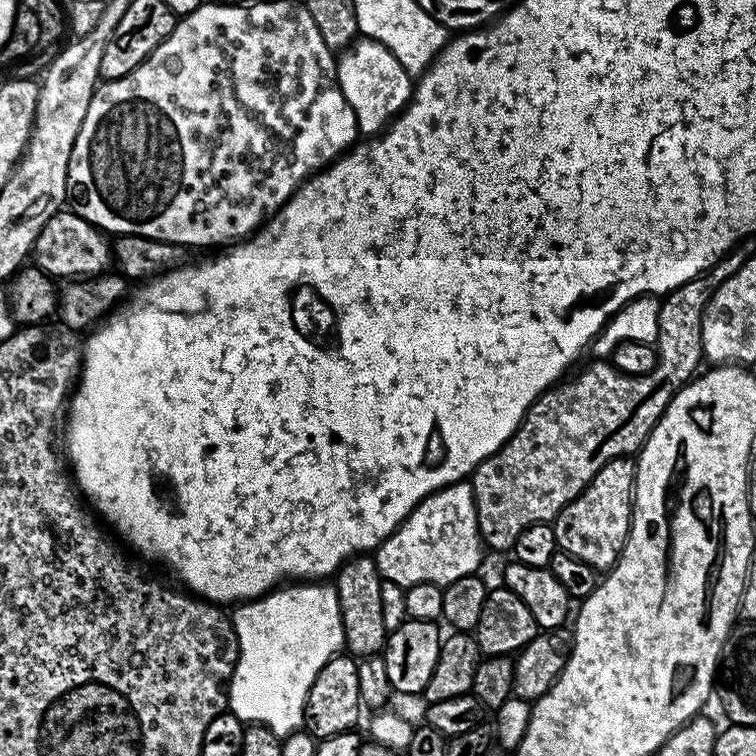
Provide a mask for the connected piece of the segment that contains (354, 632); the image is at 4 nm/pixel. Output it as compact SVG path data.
M361 554L349 560L335 577L334 587L340 603L347 651L356 658L372 656L375 652L376 655L383 653L390 628L384 625L385 585L381 581L375 559L371 555Z

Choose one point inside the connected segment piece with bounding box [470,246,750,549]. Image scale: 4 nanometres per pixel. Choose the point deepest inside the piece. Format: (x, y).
(570, 432)

